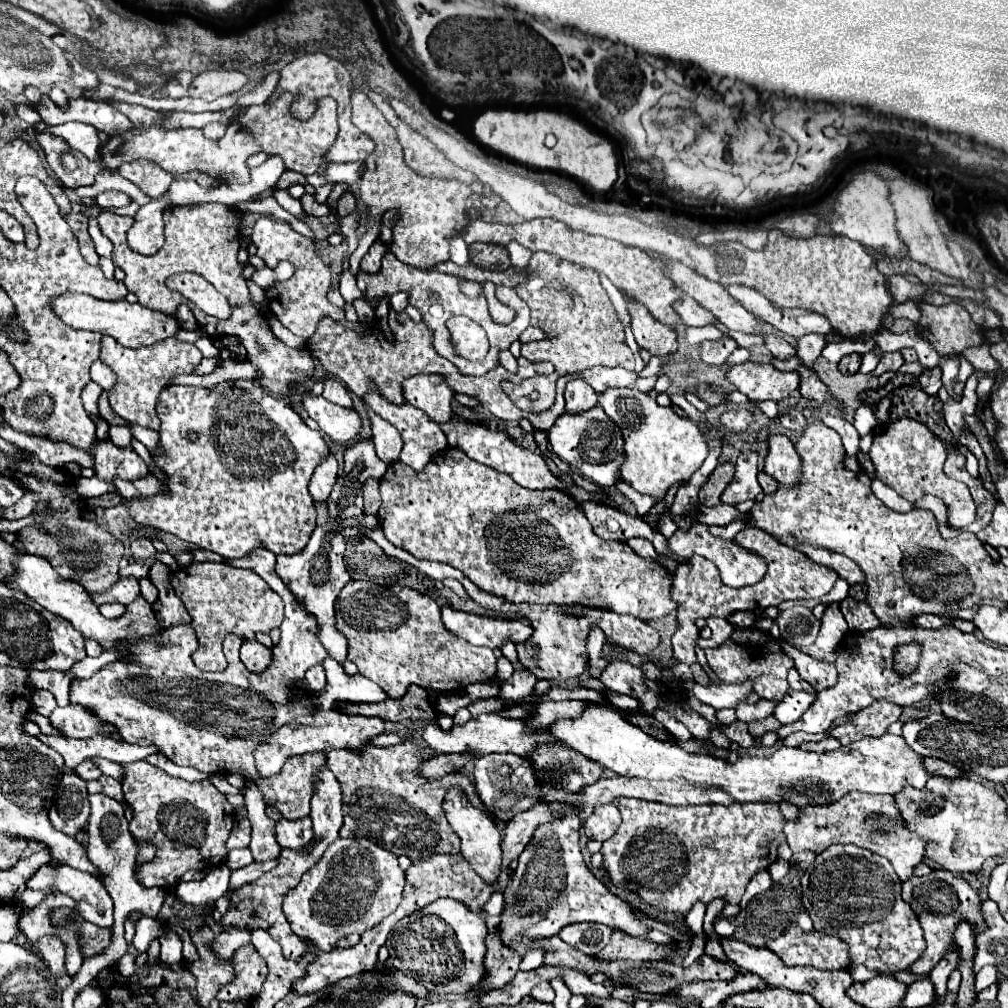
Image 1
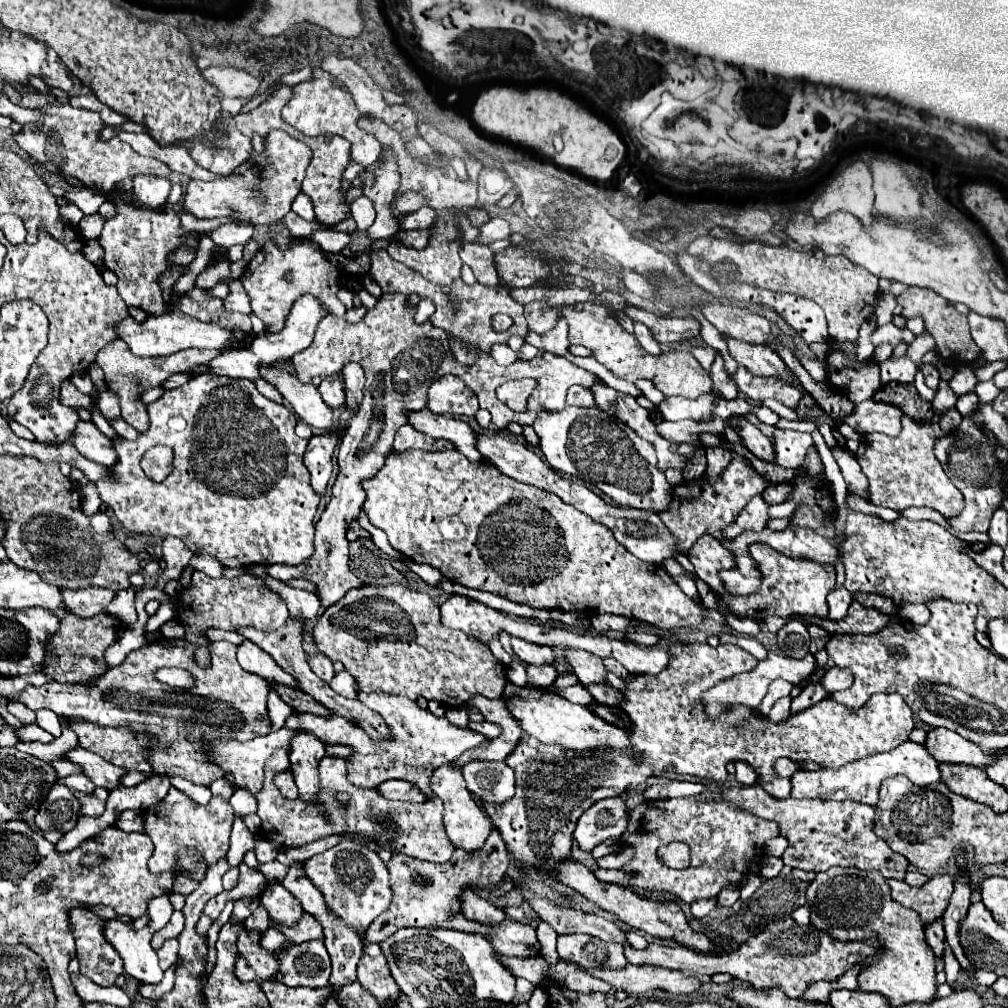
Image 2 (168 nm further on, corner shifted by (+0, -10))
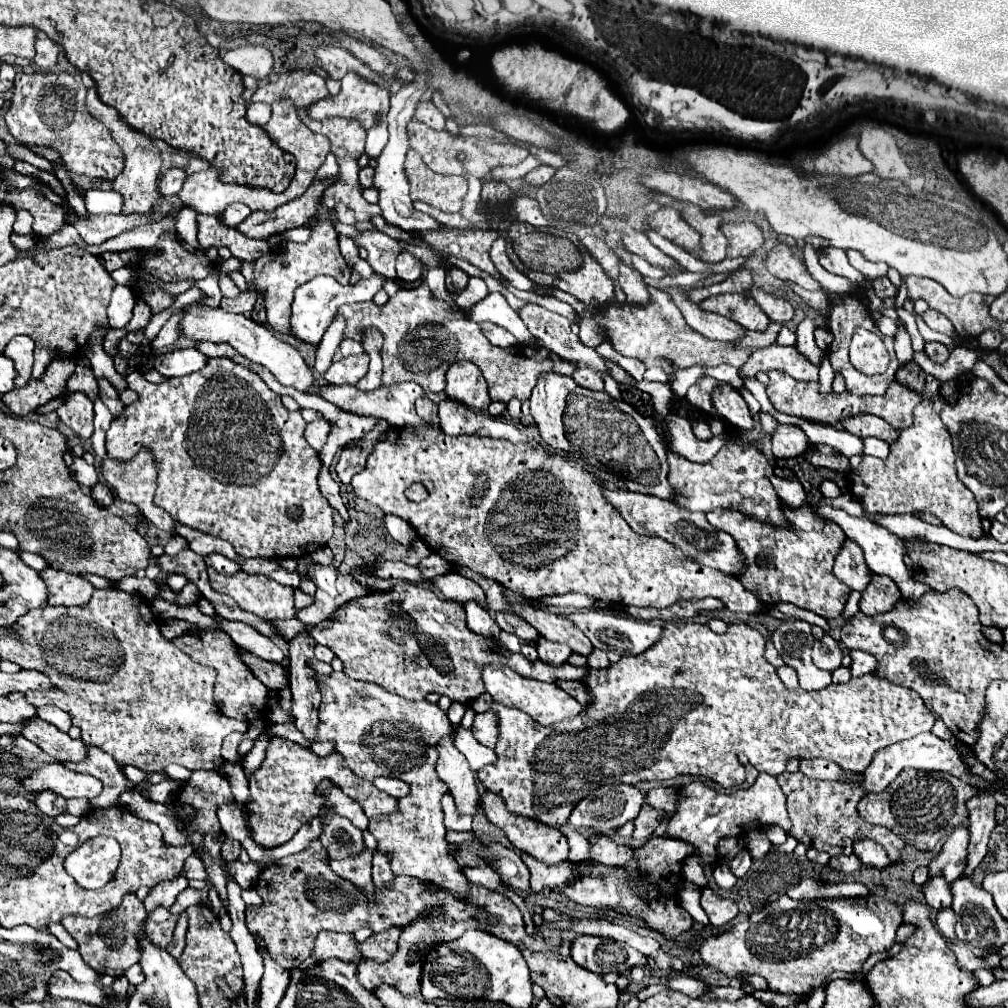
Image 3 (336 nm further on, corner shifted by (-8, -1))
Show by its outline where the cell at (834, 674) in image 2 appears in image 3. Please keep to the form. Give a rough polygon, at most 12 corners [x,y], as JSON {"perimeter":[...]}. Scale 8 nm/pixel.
{"perimeter":[[851,651],[853,677],[875,673],[877,663],[865,651]]}

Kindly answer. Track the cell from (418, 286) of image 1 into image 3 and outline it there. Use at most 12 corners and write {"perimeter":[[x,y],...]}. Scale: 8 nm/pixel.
{"perimeter":[[407,251],[397,257],[397,277],[413,283],[423,263]]}

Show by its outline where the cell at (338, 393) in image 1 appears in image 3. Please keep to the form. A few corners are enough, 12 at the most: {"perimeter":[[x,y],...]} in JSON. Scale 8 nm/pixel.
{"perimeter":[[367,355],[331,363],[327,383],[355,385],[367,373]]}

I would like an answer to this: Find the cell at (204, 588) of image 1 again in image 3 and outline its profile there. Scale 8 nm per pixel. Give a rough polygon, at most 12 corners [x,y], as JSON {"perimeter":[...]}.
{"perimeter":[[209,567],[211,587],[263,619],[293,619],[293,587]]}

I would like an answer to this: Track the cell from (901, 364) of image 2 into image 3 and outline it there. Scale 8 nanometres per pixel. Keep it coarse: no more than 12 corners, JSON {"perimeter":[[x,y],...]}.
{"perimeter":[[897,321],[895,353],[899,363],[913,359],[913,347],[903,321]]}

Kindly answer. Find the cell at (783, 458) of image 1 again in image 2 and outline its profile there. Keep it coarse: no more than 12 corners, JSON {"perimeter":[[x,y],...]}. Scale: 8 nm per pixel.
{"perimeter":[[741,418],[731,424],[759,460],[775,460],[767,436]]}

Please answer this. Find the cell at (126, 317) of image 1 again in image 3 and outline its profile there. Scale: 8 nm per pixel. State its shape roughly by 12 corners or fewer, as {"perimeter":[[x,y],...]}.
{"perimeter":[[195,305],[179,333],[229,343],[281,385],[311,391],[311,369],[265,325]]}

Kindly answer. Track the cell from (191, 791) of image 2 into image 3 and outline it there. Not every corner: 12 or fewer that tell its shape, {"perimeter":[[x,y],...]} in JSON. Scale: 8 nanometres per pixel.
{"perimeter":[[177,764],[163,767],[163,772],[171,778],[188,780],[191,771]]}

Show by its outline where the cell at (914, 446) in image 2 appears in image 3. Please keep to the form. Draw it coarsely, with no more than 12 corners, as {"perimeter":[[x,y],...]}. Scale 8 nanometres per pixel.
{"perimeter":[[927,399],[889,457],[865,455],[851,493],[867,517],[931,513],[983,535]]}

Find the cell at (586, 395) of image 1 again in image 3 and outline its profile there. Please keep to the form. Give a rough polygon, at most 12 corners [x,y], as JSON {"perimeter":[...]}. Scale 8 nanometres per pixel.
{"perimeter":[[577,367],[573,379],[593,391],[603,391],[597,371]]}

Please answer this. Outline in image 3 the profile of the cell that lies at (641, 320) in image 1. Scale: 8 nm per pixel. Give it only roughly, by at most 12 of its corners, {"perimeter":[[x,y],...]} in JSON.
{"perimeter":[[743,293],[713,295],[701,309],[765,331],[769,317]]}

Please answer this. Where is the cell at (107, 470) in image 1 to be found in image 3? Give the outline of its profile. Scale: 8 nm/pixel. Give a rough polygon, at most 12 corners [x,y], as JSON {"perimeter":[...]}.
{"perimeter":[[65,391],[59,419],[79,437],[93,435],[93,401]]}

